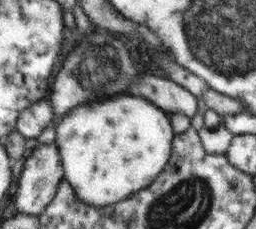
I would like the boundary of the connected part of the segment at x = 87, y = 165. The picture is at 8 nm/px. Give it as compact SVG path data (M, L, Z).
M140 96L114 97L80 105L57 125L57 144L63 159L65 179L84 203L114 206L152 186L171 158L174 129L170 116L152 101Z

